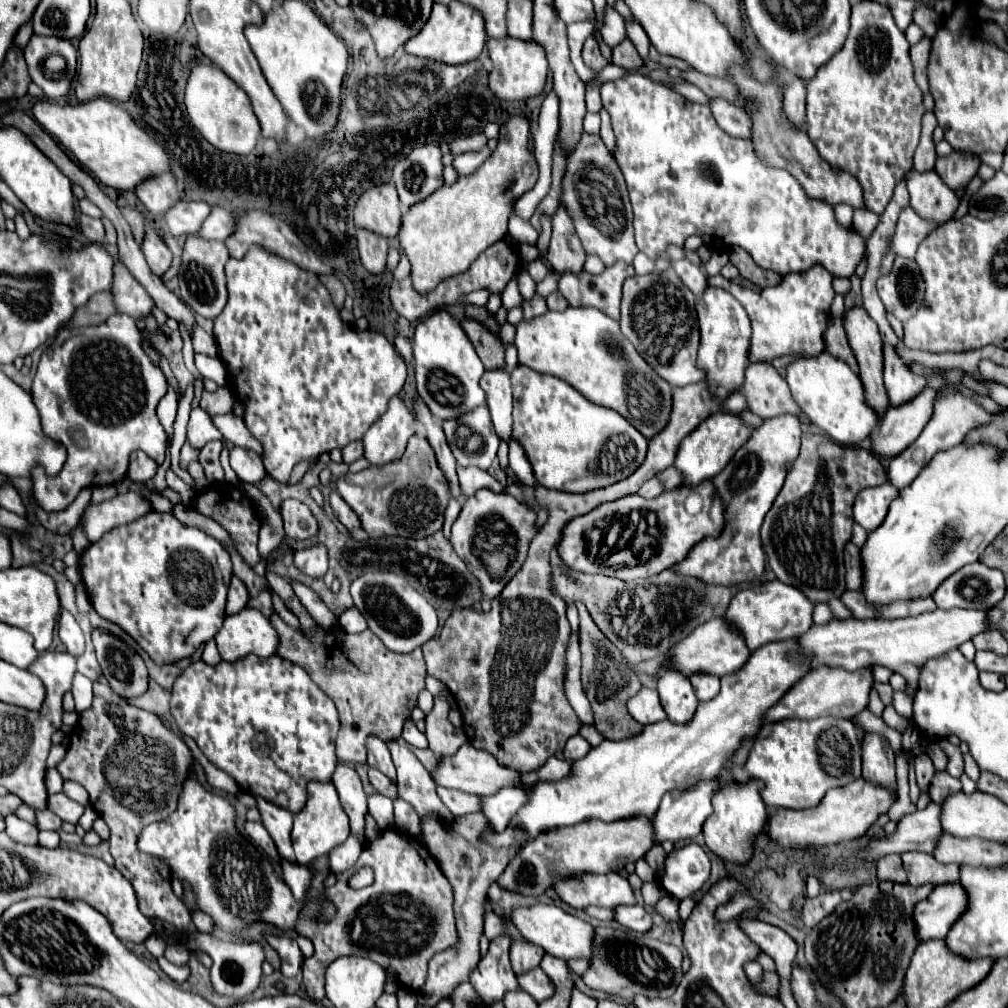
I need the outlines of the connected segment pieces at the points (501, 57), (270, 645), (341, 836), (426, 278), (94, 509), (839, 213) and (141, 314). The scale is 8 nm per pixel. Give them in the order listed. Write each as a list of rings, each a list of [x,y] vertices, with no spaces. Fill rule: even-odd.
[[[506,36],[500,40],[490,38],[486,46],[490,52],[490,60],[494,64],[488,76],[488,84],[490,84],[490,90],[498,98],[528,100],[528,98],[536,98],[542,94],[546,76],[548,76],[548,60],[546,60],[546,50],[536,40],[520,40],[520,38]]]
[[[242,608],[238,614],[226,616],[222,628],[214,636],[222,660],[234,662],[246,654],[276,654],[278,636],[270,620],[256,608]]]
[[[308,782],[308,800],[300,812],[294,814],[294,828],[292,828],[292,844],[296,852],[298,864],[306,866],[314,858],[328,854],[334,846],[342,844],[350,836],[348,816],[340,804],[338,792],[332,782]]]
[[[512,116],[500,128],[498,148],[476,172],[460,176],[454,184],[438,188],[408,208],[396,240],[410,260],[410,280],[416,292],[432,292],[442,280],[466,272],[486,246],[504,238],[512,200],[528,192],[538,180],[538,164],[526,148],[528,134],[530,122],[524,116]]]
[[[130,490],[126,494],[116,494],[106,502],[86,508],[84,512],[86,536],[90,542],[98,542],[102,534],[108,532],[108,528],[130,524],[142,518],[146,512],[152,512],[152,504],[140,492]]]
[[[838,204],[834,207],[838,223],[844,228],[851,228],[853,223],[853,208],[846,204]]]
[[[114,260],[114,282],[112,282],[110,294],[114,300],[116,312],[128,314],[134,320],[148,318],[156,308],[150,294],[142,288],[142,284],[128,272],[128,268],[120,260]]]

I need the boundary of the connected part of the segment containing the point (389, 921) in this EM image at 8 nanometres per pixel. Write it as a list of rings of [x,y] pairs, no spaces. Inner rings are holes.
[[[388,828],[382,832],[382,836],[374,842],[368,842],[366,848],[362,850],[356,866],[352,870],[336,874],[338,882],[332,888],[326,888],[328,898],[336,904],[338,914],[334,920],[328,924],[316,922],[316,904],[308,904],[296,924],[296,932],[304,934],[312,940],[314,944],[314,954],[302,964],[302,974],[304,974],[304,986],[306,994],[314,1000],[324,1000],[326,998],[326,970],[328,966],[340,958],[340,956],[366,956],[376,960],[382,968],[392,968],[396,974],[396,980],[408,988],[410,992],[418,994],[424,984],[426,984],[426,974],[428,974],[428,962],[434,954],[446,950],[452,942],[456,942],[456,920],[454,920],[454,888],[440,870],[438,862],[430,856],[428,848],[414,836]],[[362,868],[372,868],[374,870],[374,882],[366,888],[352,888],[348,884],[350,876]]]

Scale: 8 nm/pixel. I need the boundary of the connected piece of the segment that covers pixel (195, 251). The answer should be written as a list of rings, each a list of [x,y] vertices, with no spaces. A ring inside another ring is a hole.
[[[188,236],[182,252],[182,266],[178,274],[180,282],[180,296],[182,300],[200,316],[204,318],[216,318],[224,306],[226,306],[226,278],[224,278],[224,266],[230,258],[228,248],[220,240],[204,240],[200,236]]]

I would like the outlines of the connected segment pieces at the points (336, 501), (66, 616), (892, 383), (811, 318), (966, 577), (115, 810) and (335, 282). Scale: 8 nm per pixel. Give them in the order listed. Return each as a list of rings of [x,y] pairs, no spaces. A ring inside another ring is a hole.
[[[332,492],[332,494],[330,494],[330,504],[332,504],[332,510],[334,510],[336,518],[338,518],[348,530],[360,528],[360,518],[358,518],[356,512],[342,500],[342,496],[340,496],[338,492]]]
[[[68,610],[60,612],[60,620],[58,620],[58,636],[64,642],[64,646],[68,648],[68,652],[72,656],[82,656],[84,654],[84,634],[78,626],[78,622],[74,620],[74,616]]]
[[[884,344],[884,386],[890,406],[896,406],[918,396],[926,388],[926,378],[910,372],[910,368],[896,356],[894,346]]]
[[[820,264],[804,270],[786,274],[776,286],[766,286],[760,292],[736,286],[722,278],[722,274],[710,276],[708,284],[722,286],[734,294],[744,306],[752,322],[752,352],[750,360],[774,360],[778,356],[818,356],[824,350],[824,330],[828,326],[830,304],[835,296],[833,276]]]
[[[972,562],[960,568],[954,576],[946,578],[932,598],[942,610],[990,610],[1004,598],[1004,594],[1004,574],[984,562]]]
[[[106,682],[94,684],[94,702],[88,710],[80,712],[80,722],[68,736],[68,752],[66,758],[58,764],[58,772],[64,780],[74,780],[82,784],[90,794],[90,804],[96,810],[96,814],[108,824],[110,828],[110,854],[116,860],[116,868],[132,882],[136,896],[138,896],[138,908],[144,916],[150,918],[162,918],[170,924],[174,924],[182,934],[194,932],[194,924],[190,920],[190,910],[182,904],[182,900],[172,892],[170,888],[170,870],[164,860],[158,860],[154,856],[146,856],[138,852],[136,838],[138,832],[158,820],[164,820],[170,812],[174,812],[178,804],[178,796],[182,790],[182,784],[186,780],[186,774],[192,764],[192,754],[188,746],[170,730],[162,726],[156,714],[146,712],[128,700],[120,698]]]
[[[320,276],[320,280],[322,280],[322,284],[328,288],[334,306],[336,306],[338,310],[342,310],[344,298],[346,298],[346,288],[344,288],[344,284],[340,282],[340,278],[336,278],[336,276]]]

